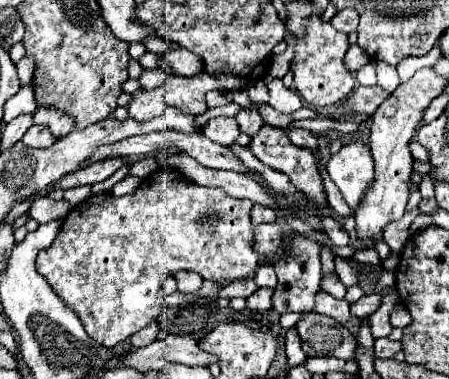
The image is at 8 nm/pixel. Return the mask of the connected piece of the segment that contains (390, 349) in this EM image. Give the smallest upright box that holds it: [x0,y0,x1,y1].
[375,338,401,358]

